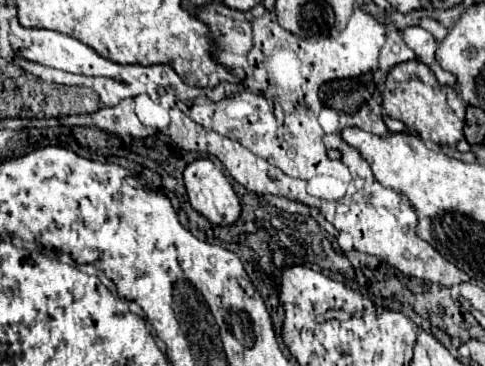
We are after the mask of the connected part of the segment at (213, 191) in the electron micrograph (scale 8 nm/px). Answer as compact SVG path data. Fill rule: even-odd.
M199 158L199 160L191 162L183 172L183 180L185 180L185 188L187 188L187 196L189 196L191 206L201 216L205 216L211 224L215 224L215 226L219 226L219 224L235 224L239 220L239 216L241 216L239 196L235 194L231 182L223 174L223 170L219 170L211 160Z

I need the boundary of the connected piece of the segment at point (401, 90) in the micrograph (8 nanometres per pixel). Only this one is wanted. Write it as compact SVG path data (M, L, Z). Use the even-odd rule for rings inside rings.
M419 60L397 64L387 80L383 92L383 108L391 118L401 120L409 132L415 132L425 142L431 140L439 146L455 146L463 138L463 124L465 124L465 106L463 100L451 86L441 86L433 72L421 64Z

